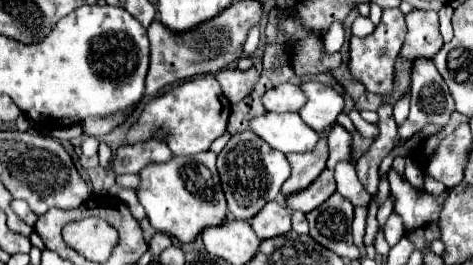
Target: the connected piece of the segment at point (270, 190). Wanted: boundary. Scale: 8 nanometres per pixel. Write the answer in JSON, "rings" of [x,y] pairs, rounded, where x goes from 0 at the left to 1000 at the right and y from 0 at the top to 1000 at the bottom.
{"rings":[[[531,491],[488,513],[459,589],[459,642],[484,770],[484,815],[497,830],[531,830],[564,762],[590,740],[598,687],[615,664],[615,619],[603,581],[569,558],[569,543]]]}

